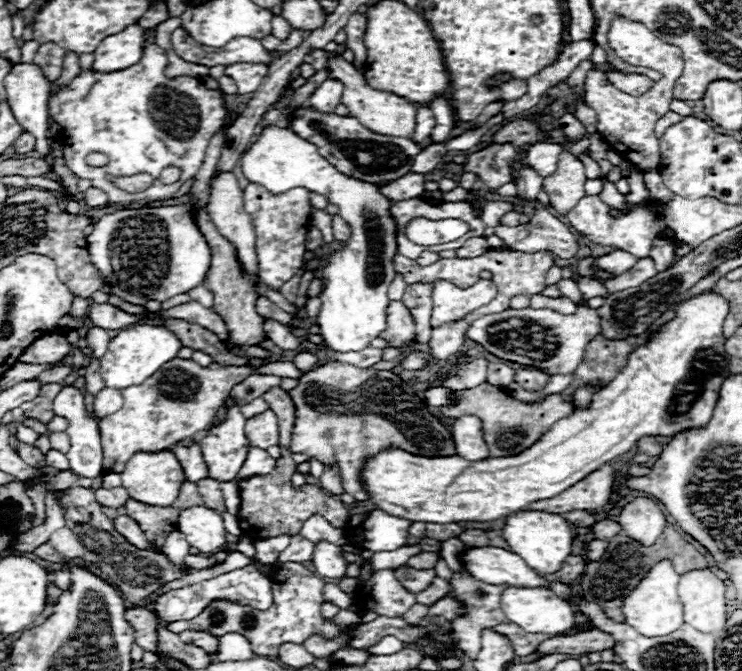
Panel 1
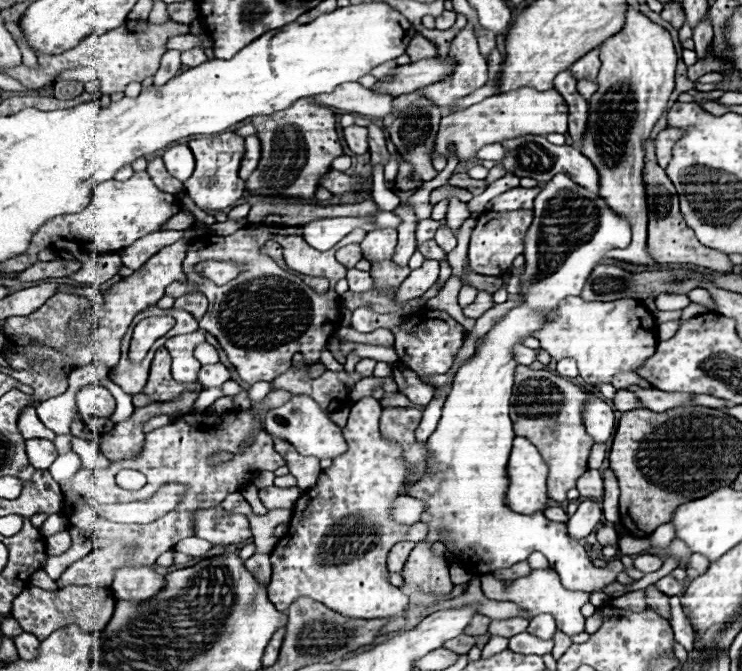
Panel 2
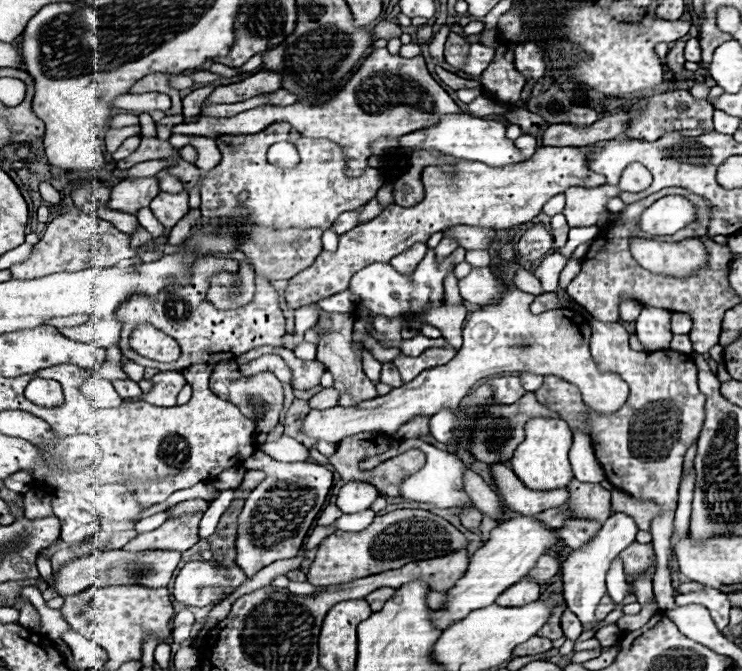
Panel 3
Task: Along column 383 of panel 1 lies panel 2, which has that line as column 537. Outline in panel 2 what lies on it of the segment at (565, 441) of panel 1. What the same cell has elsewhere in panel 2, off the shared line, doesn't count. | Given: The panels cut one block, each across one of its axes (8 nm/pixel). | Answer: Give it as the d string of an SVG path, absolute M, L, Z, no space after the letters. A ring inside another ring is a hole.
M522 436L514 438L510 460L506 466L506 476L506 506L520 514L530 514L546 508L548 466L544 466L536 446Z

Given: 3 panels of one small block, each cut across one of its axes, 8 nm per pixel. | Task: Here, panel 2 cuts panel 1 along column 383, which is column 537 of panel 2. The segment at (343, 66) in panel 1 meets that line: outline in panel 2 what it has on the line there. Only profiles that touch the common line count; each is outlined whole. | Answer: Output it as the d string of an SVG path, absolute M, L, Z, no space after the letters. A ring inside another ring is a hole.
M518 88L490 96L478 104L472 104L466 110L444 116L436 138L434 158L438 154L444 154L448 158L450 144L454 144L460 160L470 160L474 158L476 150L480 150L484 144L496 144L500 140L526 136L526 134L554 134L554 132L566 134L566 130L568 130L568 106L556 90L538 92L534 88Z

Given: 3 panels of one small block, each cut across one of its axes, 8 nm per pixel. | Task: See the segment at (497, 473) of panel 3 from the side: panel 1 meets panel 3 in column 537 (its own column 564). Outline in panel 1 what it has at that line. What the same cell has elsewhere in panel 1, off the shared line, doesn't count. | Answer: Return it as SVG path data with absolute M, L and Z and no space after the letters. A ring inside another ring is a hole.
M604 464L604 468L598 468L596 472L592 472L592 476L586 476L584 480L580 480L580 484L574 484L560 496L538 500L528 508L544 510L550 514L568 514L572 510L602 510L610 500L612 484L614 470L610 464Z

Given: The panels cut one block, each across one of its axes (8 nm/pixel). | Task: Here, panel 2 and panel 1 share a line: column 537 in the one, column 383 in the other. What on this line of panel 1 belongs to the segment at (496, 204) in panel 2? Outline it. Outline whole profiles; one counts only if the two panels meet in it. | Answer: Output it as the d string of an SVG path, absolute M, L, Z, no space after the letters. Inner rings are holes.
M422 174L402 176L400 180L394 180L386 186L382 186L382 194L388 196L388 200L392 200L392 202L418 198L424 194L424 176Z

